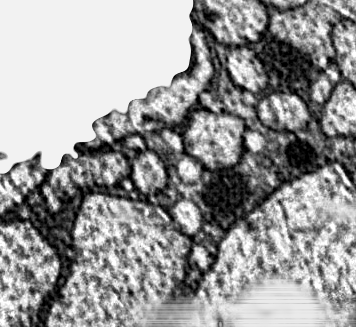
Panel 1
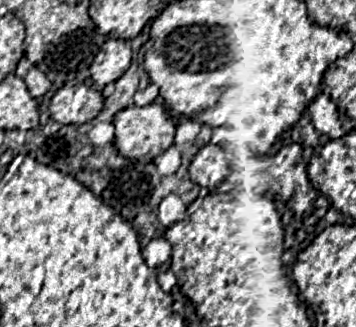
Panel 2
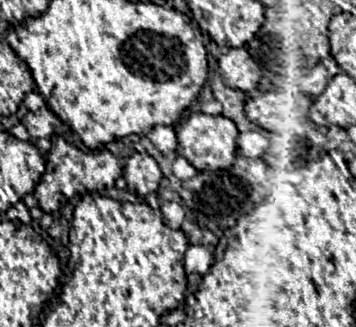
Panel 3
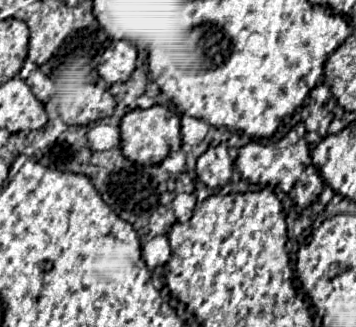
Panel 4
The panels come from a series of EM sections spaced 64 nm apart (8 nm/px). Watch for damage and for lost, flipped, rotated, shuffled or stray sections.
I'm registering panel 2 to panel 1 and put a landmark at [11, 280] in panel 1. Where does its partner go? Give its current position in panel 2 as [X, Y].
[344, 286]

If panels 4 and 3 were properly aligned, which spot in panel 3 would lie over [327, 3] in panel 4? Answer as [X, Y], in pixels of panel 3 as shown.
[28, 9]

